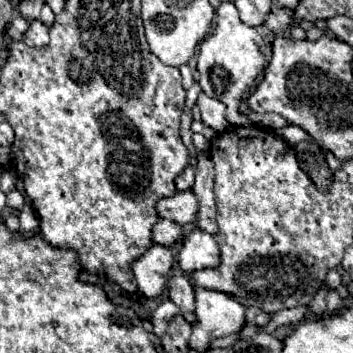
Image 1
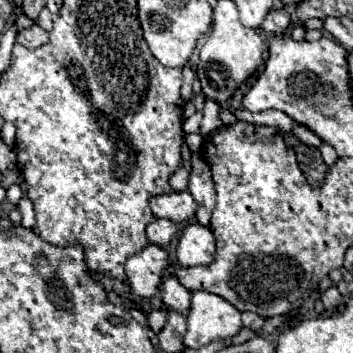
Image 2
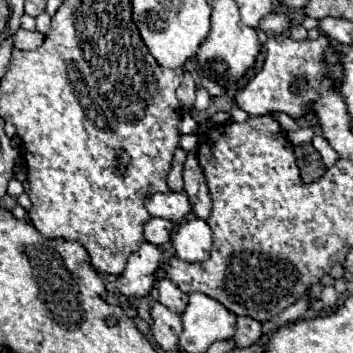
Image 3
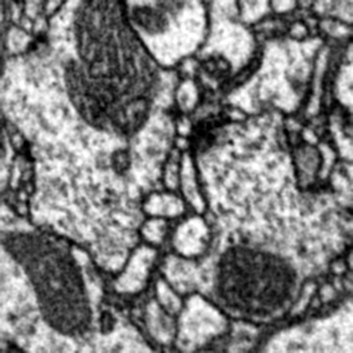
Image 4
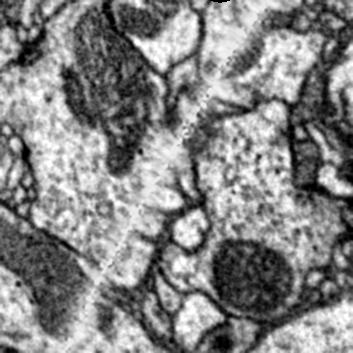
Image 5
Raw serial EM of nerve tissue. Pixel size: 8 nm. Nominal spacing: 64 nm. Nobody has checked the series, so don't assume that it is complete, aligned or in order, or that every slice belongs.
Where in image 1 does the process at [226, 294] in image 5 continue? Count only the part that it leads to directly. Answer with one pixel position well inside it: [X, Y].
[278, 236]

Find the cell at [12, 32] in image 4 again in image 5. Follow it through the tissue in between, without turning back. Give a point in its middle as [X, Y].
[8, 49]

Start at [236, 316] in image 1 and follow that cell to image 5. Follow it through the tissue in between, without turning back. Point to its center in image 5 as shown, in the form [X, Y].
[199, 315]

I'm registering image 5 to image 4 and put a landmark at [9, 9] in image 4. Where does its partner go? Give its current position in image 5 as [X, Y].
[6, 14]

